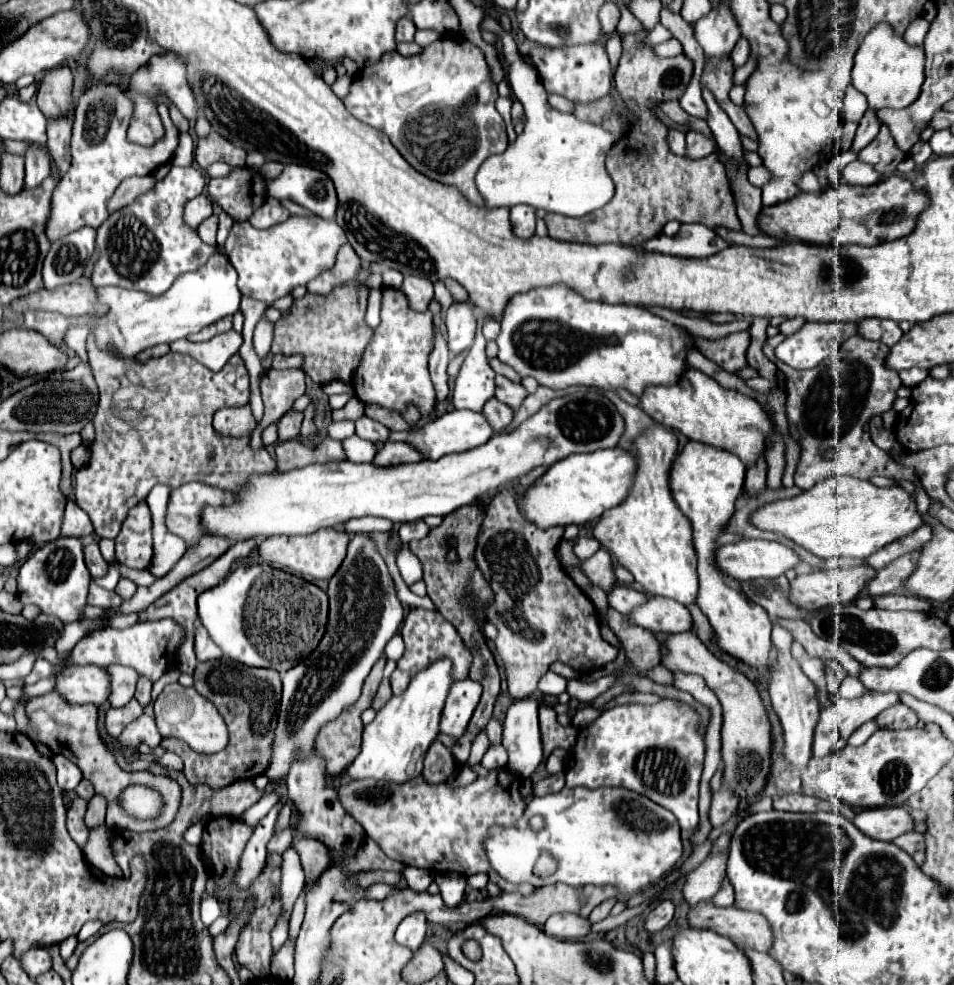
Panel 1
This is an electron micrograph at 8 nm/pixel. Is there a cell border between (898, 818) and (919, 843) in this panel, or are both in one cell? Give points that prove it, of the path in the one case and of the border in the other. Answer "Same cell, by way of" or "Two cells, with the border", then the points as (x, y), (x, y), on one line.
Two cells, with the border (893, 842), (897, 837), (903, 835), (903, 833), (908, 833), (909, 831), (914, 830)

